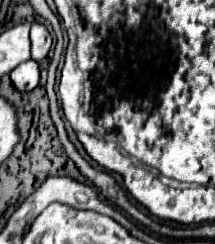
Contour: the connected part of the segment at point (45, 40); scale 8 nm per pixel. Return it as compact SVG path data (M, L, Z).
M32 22L32 30L30 30L30 40L32 40L32 58L36 62L44 60L50 46L52 46L52 36L48 32L48 28L40 22Z

